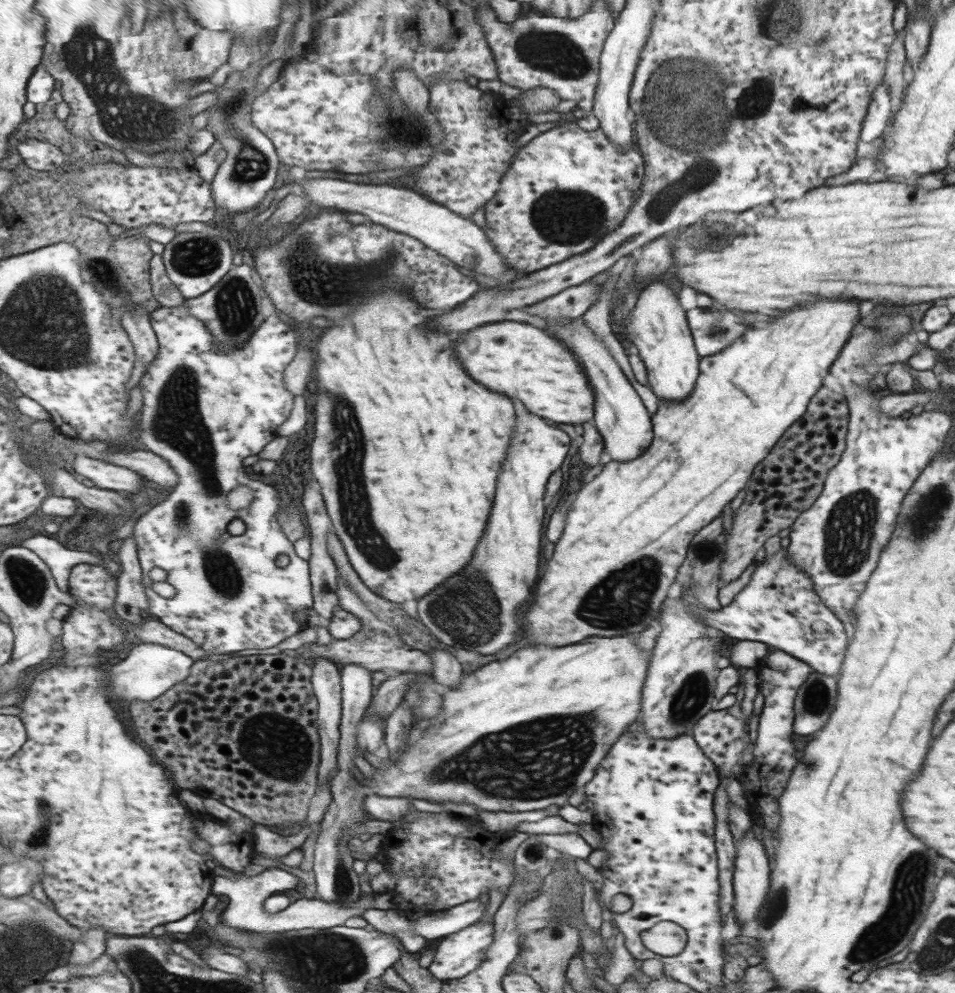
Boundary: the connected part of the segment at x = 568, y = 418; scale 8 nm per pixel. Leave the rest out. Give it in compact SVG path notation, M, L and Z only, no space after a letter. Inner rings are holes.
M506 320L496 326L486 324L468 334L458 334L456 340L460 340L460 360L464 360L464 368L486 388L518 398L526 408L532 408L536 416L560 424L582 424L592 420L594 394L588 388L580 364L576 364L576 358L546 332L530 324Z

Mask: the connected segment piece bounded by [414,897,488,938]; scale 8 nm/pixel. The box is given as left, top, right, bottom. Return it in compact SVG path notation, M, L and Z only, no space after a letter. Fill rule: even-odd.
M480 898L452 906L446 912L426 916L414 922L414 932L424 938L440 938L477 923L486 914L488 899Z

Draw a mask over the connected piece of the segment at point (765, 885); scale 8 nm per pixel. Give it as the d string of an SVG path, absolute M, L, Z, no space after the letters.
M749 830L737 846L735 860L733 907L737 922L742 925L758 916L770 888L770 857L759 835Z

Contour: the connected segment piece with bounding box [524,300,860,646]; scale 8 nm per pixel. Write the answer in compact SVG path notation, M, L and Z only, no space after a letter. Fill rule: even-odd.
M816 302L810 306L798 306L790 312L784 310L784 315L776 318L774 322L764 324L766 328L749 328L746 334L728 346L728 350L717 352L710 357L704 357L700 363L702 374L700 375L698 386L694 390L696 396L692 400L684 402L659 402L657 412L653 414L655 423L655 440L650 447L640 455L638 459L626 462L610 461L600 474L592 478L591 481L584 481L580 490L576 492L575 499L571 502L570 510L567 512L568 526L564 528L564 536L558 540L556 550L554 544L551 545L548 561L546 561L544 576L540 579L540 586L536 588L536 600L532 602L534 608L530 608L524 614L524 630L528 636L530 644L548 644L548 646L564 646L564 644L574 644L580 642L588 636L622 636L622 634L632 634L632 632L642 632L648 628L655 618L662 615L662 606L672 596L672 584L676 584L679 578L680 567L687 558L688 549L691 547L692 539L702 531L707 524L722 514L726 504L732 502L740 491L747 488L748 478L752 476L754 468L766 458L766 454L772 450L772 446L780 440L780 436L796 422L805 412L812 399L822 386L824 376L831 370L832 362L842 354L842 346L846 344L852 328L856 326L858 320L858 302Z

